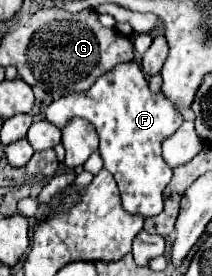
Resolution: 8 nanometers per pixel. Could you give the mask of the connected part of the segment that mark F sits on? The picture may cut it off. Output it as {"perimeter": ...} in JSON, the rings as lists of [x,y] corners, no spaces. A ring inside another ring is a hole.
{"perimeter":[[[134,61],[116,65],[84,93],[64,95],[52,101],[44,115],[60,129],[72,117],[88,119],[98,131],[104,169],[108,169],[118,183],[124,211],[142,217],[162,213],[162,191],[172,177],[172,169],[162,157],[162,141],[168,139],[184,119],[164,95],[150,91],[142,69]]]}

